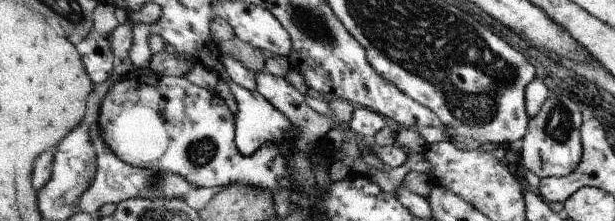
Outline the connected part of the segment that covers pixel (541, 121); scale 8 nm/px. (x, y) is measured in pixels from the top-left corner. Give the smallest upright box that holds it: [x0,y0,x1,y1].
[520,95,584,180]

